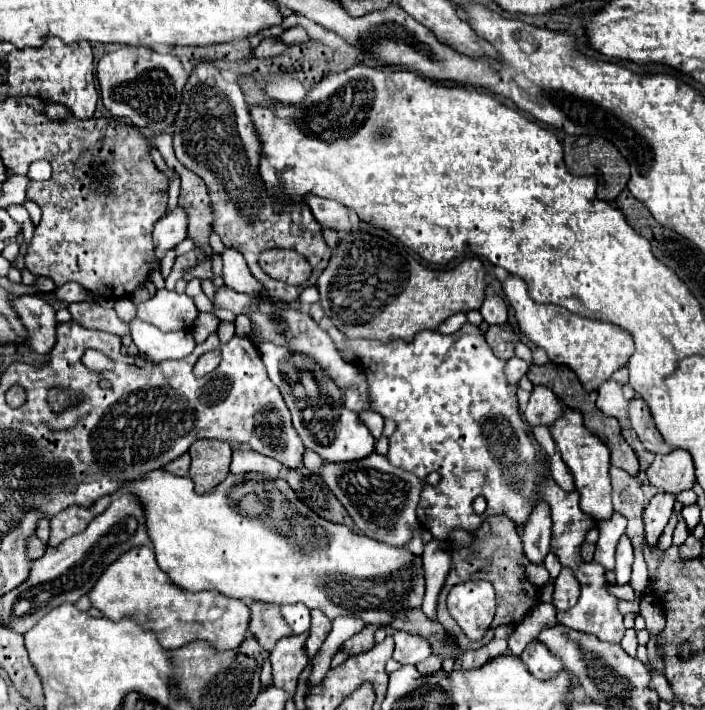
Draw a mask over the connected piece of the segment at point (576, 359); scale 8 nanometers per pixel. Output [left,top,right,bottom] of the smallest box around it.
[502,276,634,392]

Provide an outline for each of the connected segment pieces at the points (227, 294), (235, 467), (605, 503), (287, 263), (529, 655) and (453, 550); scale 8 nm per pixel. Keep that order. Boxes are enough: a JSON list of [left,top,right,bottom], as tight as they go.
[[214,286,252,314],[232,446,282,478],[550,408,614,522],[260,250,310,284],[520,640,566,680],[438,516,538,650]]

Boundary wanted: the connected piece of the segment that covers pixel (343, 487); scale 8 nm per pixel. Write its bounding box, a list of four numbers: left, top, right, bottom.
[324,462,426,546]

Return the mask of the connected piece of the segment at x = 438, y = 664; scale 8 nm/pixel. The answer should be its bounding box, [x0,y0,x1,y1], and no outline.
[416,656,442,674]

